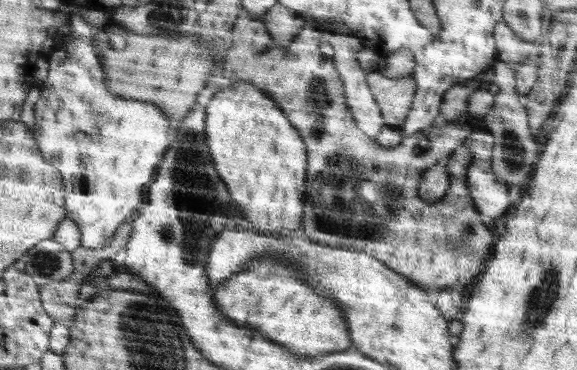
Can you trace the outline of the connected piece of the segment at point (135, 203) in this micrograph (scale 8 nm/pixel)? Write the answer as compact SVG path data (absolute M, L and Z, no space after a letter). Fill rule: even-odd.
M74 16L74 30L74 38L48 57L50 71L36 104L35 132L41 151L65 177L69 218L81 226L83 246L98 249L104 248L128 218L144 206L146 186L155 181L158 168L172 147L174 136L170 136L170 128L178 126L178 122L170 122L156 104L136 102L106 86L108 78L104 60L97 48L97 36L108 31L104 26L91 26L82 16Z

